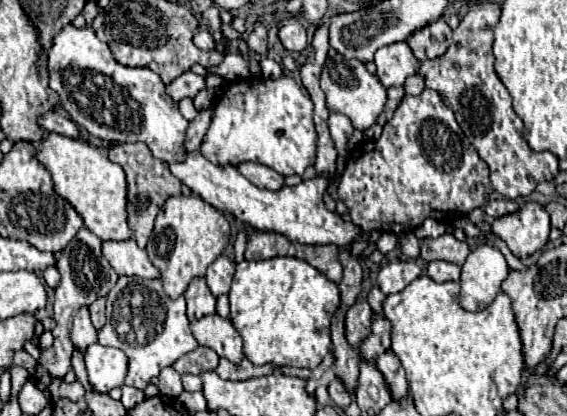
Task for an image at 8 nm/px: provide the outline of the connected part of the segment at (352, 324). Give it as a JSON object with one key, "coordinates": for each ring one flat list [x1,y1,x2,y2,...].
{"coordinates":[[356,301,346,313,346,339,354,349,358,349,360,341,370,333,370,323,372,309,368,301]]}

